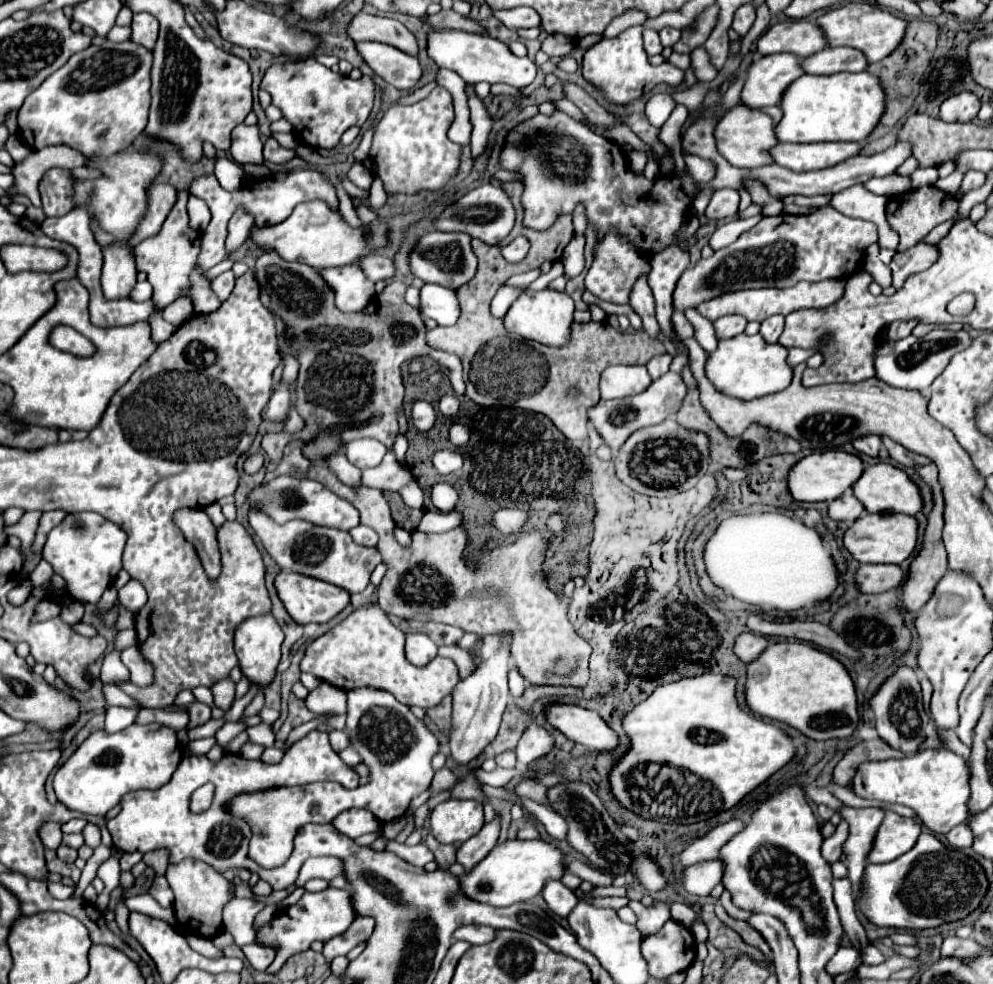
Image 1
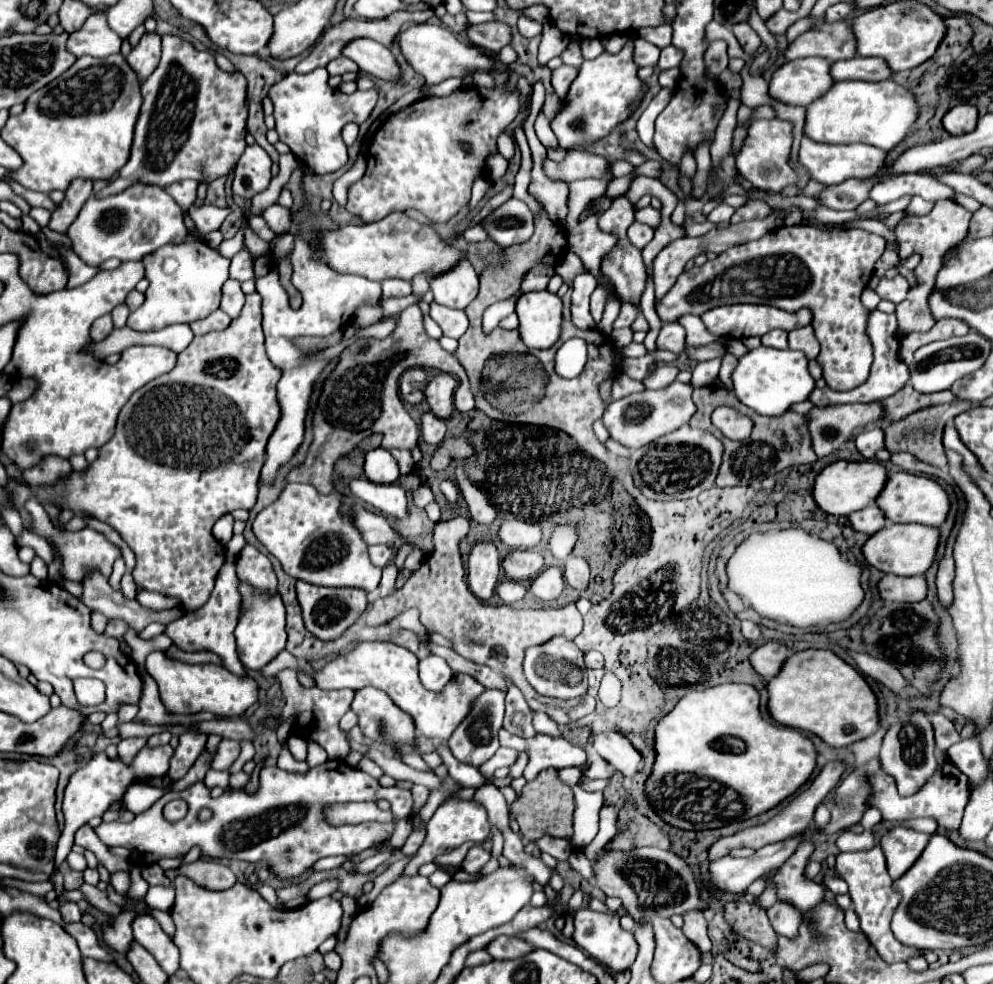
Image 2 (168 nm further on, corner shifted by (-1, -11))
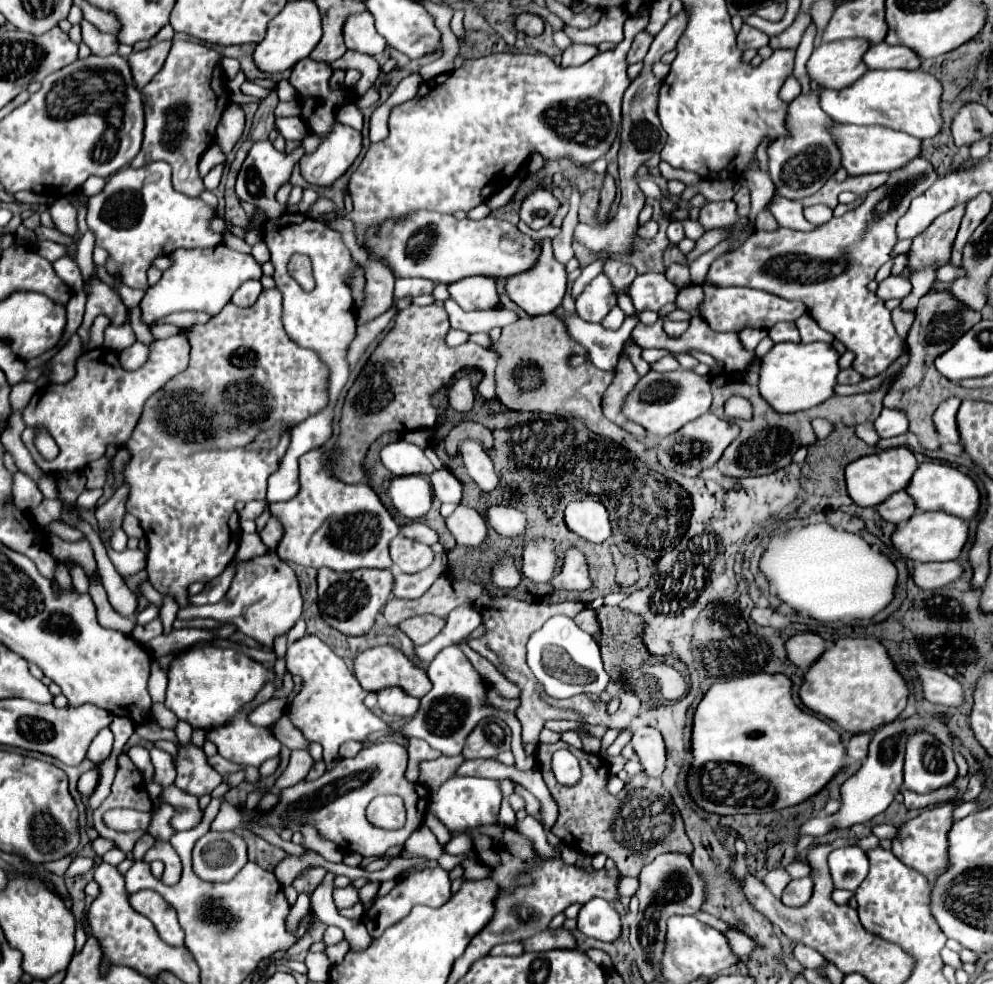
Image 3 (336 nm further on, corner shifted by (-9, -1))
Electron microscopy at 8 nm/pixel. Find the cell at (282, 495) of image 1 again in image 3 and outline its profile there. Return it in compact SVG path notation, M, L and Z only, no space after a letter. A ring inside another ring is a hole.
M411 521L403 527L399 527L399 533L403 537L409 537L409 539L415 539L419 543L425 543L425 545L433 545L437 541L437 533L433 529L429 529L425 523L421 521Z

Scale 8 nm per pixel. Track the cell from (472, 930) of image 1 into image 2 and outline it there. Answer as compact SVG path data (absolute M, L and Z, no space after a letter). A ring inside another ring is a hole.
M497 937L495 941L491 941L491 945L487 947L487 951L495 957L495 959L515 959L521 957L523 953L531 953L535 947L531 947L531 943L525 943L519 937Z

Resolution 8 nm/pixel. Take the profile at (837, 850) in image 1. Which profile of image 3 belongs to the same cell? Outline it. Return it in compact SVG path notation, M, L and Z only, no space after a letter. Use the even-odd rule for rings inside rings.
M811 875L809 877L803 877L803 879L795 879L791 881L785 891L783 891L783 903L787 907L803 907L813 895L813 879Z

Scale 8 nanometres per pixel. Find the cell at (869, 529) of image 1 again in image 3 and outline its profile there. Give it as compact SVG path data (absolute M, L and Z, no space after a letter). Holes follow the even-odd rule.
M915 511L913 517L901 525L891 535L893 549L907 561L953 561L961 553L967 541L967 523L945 511Z

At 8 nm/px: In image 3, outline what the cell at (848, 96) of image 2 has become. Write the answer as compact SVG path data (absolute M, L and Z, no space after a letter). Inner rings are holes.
M921 69L915 71L867 71L861 79L857 79L851 87L843 89L821 89L819 91L819 105L835 123L849 123L849 125L883 125L895 131L903 131L907 135L915 135L917 139L929 139L939 133L941 129L941 83L931 73Z

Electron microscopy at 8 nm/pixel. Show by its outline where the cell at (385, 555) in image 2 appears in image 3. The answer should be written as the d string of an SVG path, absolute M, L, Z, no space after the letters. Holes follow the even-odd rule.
M397 535L389 543L389 553L393 559L393 567L401 573L417 573L429 567L433 561L433 551L427 545L401 535Z

